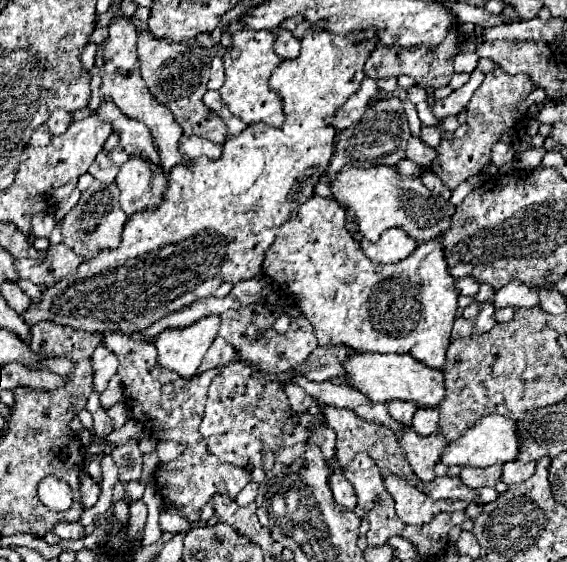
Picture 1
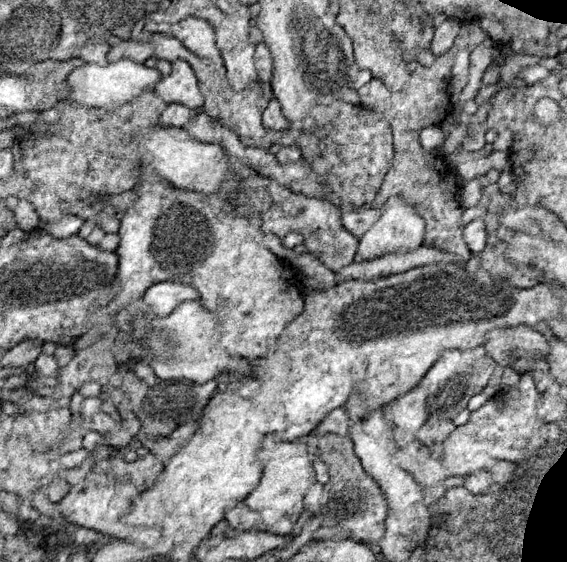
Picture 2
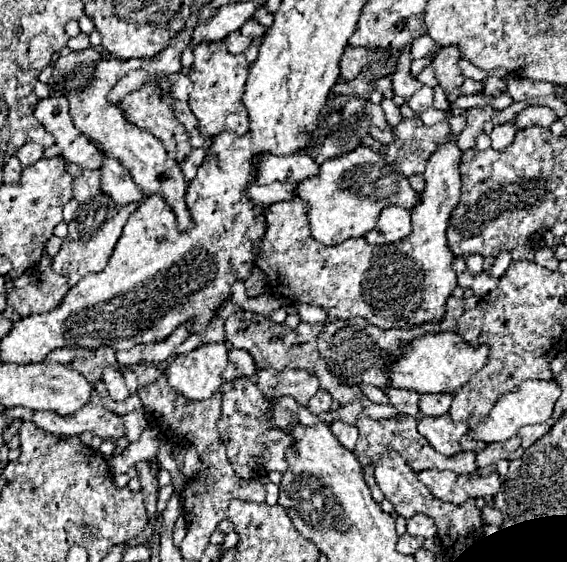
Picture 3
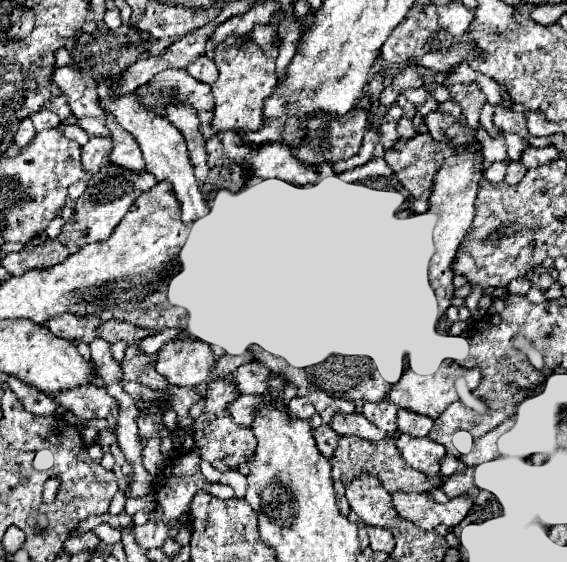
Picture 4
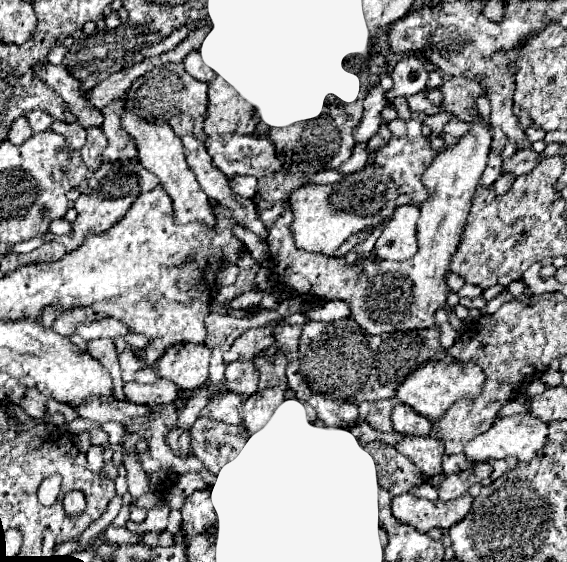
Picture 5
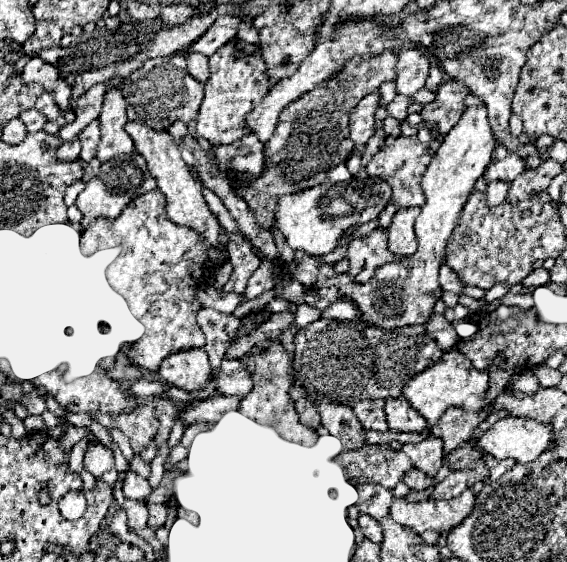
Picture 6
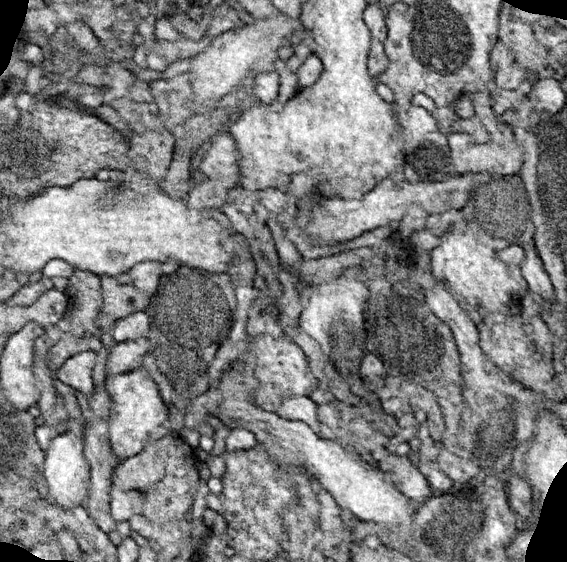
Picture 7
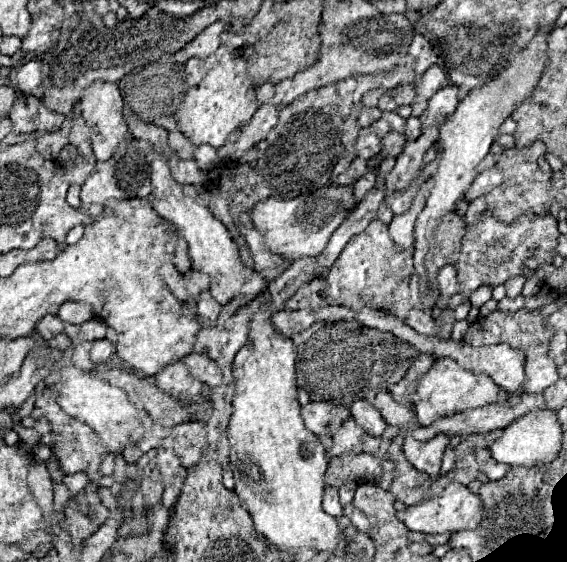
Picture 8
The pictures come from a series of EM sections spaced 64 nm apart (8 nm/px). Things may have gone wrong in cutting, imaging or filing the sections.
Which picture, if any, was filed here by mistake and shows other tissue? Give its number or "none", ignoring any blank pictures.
none

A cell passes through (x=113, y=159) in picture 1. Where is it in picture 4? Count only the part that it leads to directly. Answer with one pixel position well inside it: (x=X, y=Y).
(x=95, y=155)

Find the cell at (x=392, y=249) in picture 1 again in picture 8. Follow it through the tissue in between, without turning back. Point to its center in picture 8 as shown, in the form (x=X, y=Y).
(x=402, y=228)

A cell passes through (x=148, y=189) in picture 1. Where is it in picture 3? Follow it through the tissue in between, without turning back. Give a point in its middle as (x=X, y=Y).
(x=118, y=184)

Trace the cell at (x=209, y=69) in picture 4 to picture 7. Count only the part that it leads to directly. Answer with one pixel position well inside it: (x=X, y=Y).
(x=514, y=254)

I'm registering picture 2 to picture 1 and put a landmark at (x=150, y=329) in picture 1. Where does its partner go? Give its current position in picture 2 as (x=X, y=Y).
(x=424, y=259)

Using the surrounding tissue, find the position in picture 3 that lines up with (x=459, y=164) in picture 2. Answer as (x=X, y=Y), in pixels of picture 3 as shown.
(x=155, y=448)

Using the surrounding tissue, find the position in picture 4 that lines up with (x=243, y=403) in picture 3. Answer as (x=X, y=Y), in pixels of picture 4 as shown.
(x=227, y=396)

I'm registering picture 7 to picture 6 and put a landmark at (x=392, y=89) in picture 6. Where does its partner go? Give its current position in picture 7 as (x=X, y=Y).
(x=439, y=437)

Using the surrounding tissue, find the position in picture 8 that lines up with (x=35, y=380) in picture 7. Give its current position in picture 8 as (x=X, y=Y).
(x=446, y=494)

